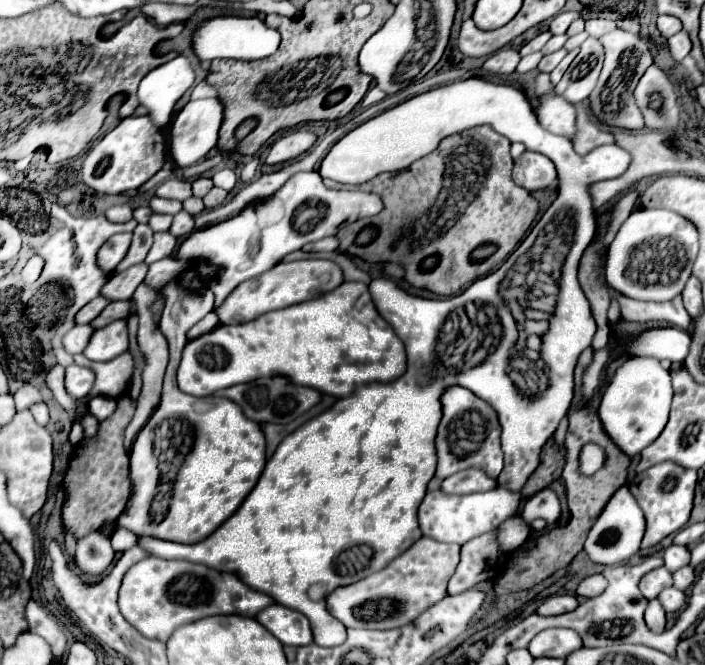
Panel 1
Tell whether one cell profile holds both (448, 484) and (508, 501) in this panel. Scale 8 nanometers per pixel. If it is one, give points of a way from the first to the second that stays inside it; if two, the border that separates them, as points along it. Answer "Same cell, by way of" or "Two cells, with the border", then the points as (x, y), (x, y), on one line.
Two cells, with the border (440, 489), (447, 494), (463, 495), (492, 490), (498, 485)

